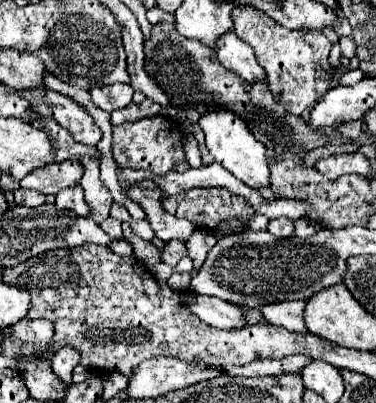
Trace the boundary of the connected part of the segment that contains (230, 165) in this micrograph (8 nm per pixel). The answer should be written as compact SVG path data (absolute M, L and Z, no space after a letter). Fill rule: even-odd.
M214 110L210 114L200 116L198 126L206 134L206 146L210 154L226 168L230 170L236 178L240 178L244 184L252 188L268 186L268 162L266 162L266 148L262 142L254 138L254 134L248 130L246 122L238 118L232 110Z

